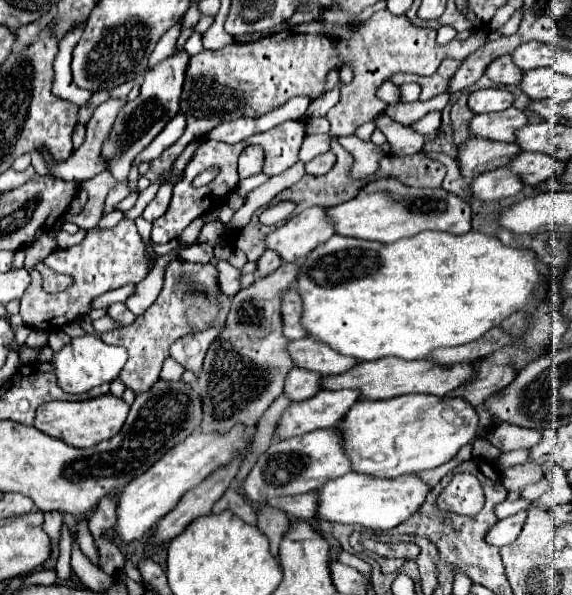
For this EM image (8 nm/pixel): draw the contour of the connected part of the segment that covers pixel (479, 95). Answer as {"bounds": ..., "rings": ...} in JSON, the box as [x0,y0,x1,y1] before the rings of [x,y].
{"bounds":[467,89,513,113],"rings":[[[479,89],[469,95],[467,105],[473,113],[503,111],[513,105],[513,95],[505,89]]]}

